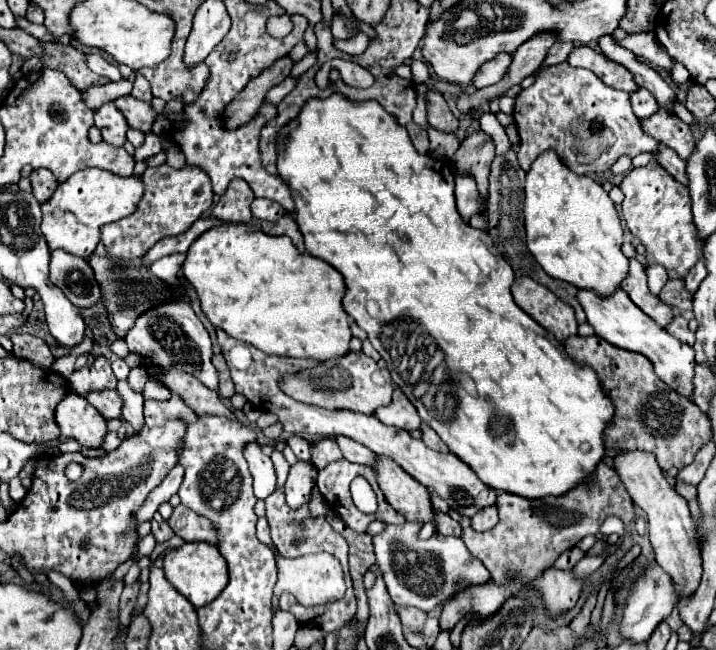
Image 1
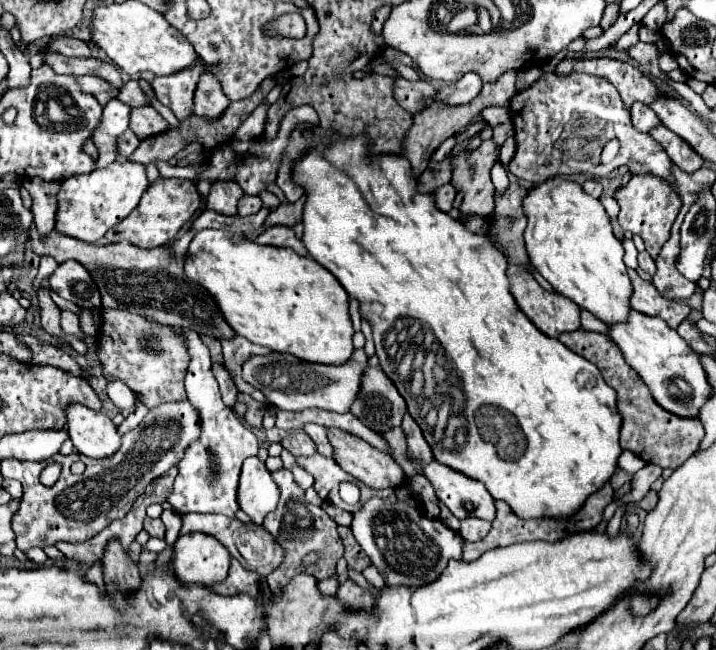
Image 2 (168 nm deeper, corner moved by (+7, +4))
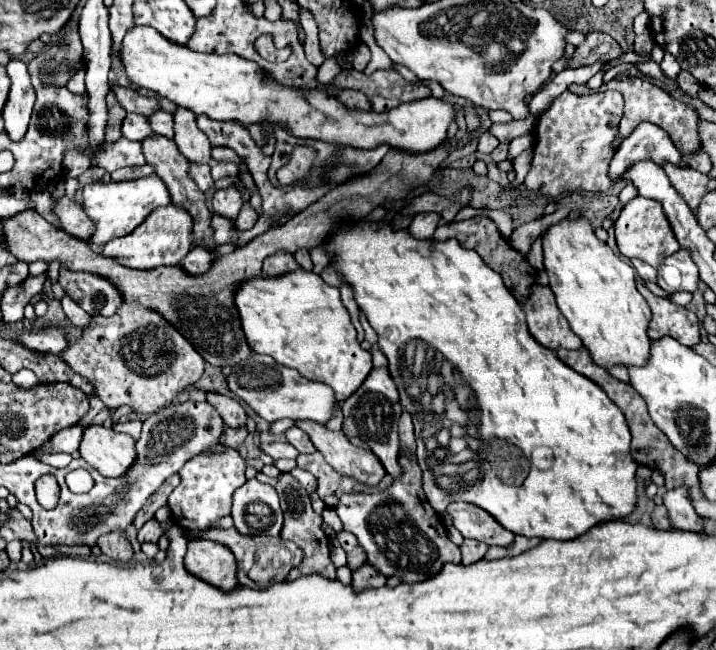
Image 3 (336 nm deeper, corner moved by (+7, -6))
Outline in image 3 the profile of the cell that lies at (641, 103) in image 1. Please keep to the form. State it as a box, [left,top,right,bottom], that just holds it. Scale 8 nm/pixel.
[609,123,689,183]

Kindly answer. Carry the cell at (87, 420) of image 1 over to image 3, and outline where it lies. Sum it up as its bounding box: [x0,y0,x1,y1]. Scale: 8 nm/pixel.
[79,425,137,477]

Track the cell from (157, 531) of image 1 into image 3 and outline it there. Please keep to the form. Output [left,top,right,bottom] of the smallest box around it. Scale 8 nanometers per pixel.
[137,519,163,543]

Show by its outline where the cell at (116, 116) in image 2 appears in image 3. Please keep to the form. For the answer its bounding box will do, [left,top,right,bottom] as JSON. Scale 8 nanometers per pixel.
[121,115,155,141]

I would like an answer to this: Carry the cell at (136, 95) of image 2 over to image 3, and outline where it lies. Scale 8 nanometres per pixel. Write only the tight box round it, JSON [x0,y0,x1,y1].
[149,111,175,139]

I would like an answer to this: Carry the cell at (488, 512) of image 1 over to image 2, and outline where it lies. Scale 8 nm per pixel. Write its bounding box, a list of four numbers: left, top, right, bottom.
[459,517,491,541]

